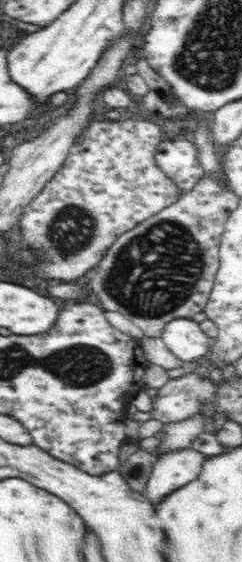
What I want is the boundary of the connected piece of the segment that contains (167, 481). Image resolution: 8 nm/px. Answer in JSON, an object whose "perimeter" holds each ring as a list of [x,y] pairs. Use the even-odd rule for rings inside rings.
{"perimeter":[[[194,447],[166,451],[158,456],[145,487],[152,504],[160,504],[164,497],[194,481],[205,459],[205,455]]]}

